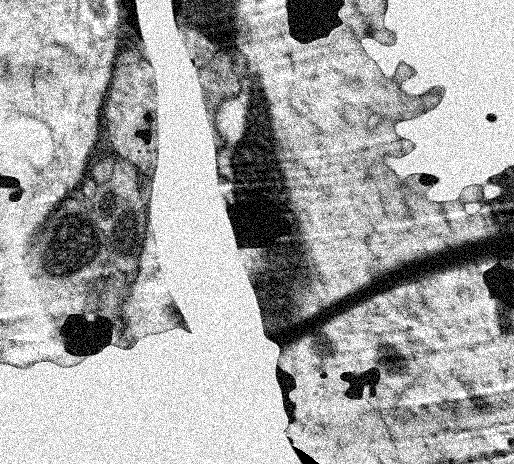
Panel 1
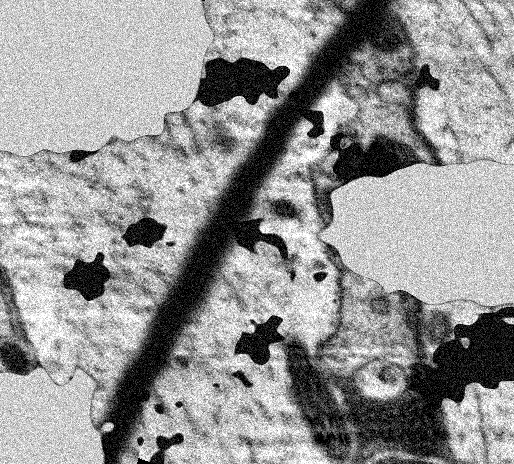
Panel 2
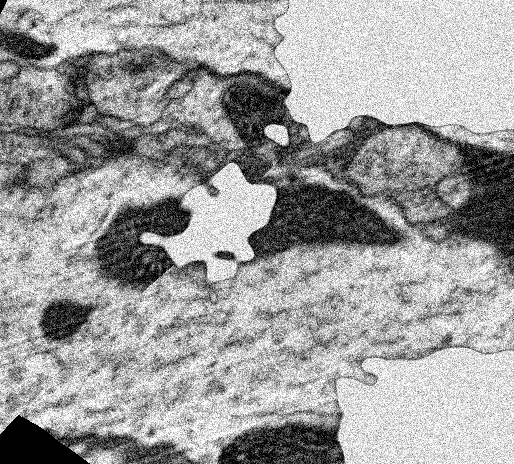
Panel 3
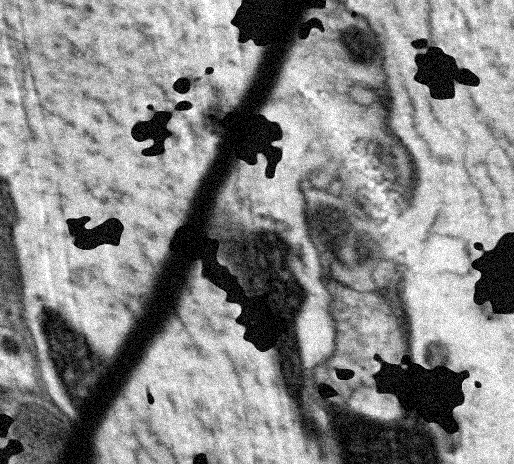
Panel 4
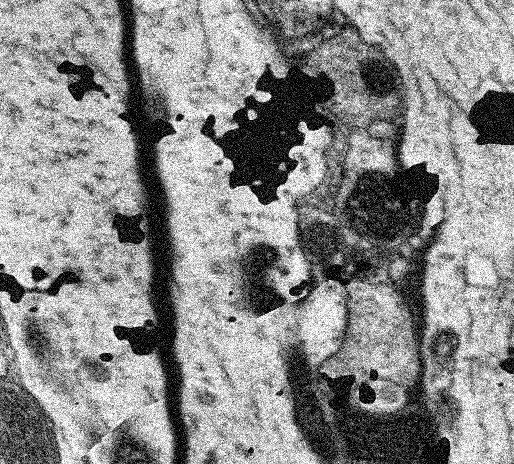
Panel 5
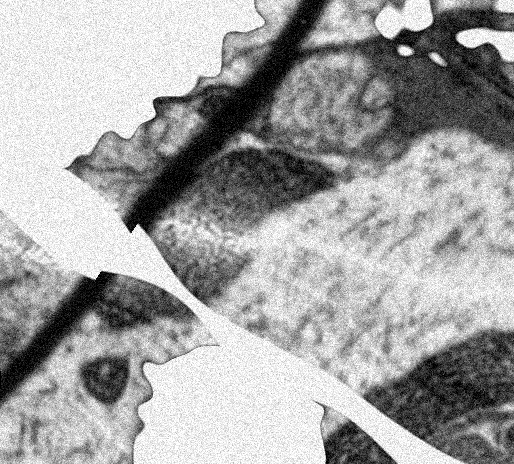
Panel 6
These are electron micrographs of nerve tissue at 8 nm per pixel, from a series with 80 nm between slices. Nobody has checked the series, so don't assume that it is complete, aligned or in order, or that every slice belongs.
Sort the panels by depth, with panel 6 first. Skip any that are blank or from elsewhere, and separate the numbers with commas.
6, 3, 1, 4, 5, 2

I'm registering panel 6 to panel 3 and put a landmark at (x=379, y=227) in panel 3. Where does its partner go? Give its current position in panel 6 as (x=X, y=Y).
(x=326, y=166)

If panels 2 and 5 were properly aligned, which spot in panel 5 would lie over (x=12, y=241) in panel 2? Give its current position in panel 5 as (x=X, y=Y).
(x=0, y=225)

